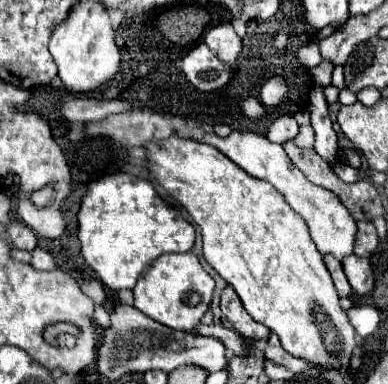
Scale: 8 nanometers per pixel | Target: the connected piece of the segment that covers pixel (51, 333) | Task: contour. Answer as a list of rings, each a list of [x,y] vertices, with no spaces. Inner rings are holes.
[[[60,322],[60,324],[52,324],[52,326],[48,326],[46,332],[44,332],[44,338],[46,338],[48,344],[56,346],[56,344],[58,344],[58,336],[60,336],[62,332],[70,332],[70,334],[78,336],[80,330],[78,330],[74,324],[64,324],[64,322]]]

